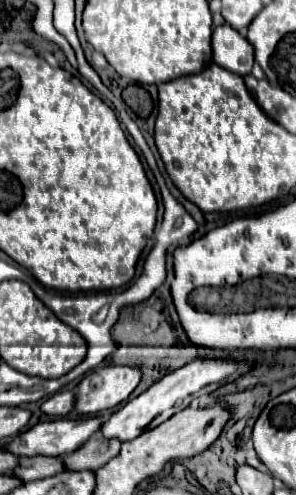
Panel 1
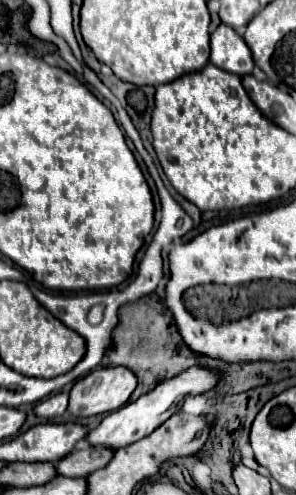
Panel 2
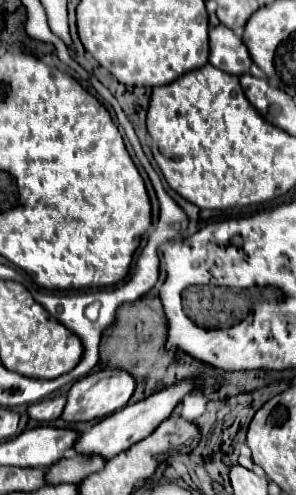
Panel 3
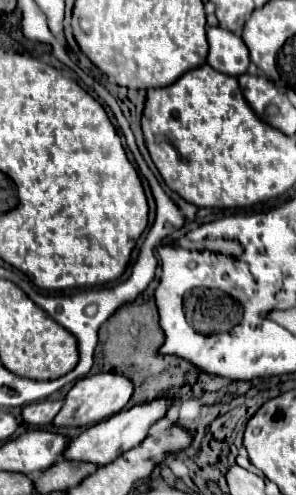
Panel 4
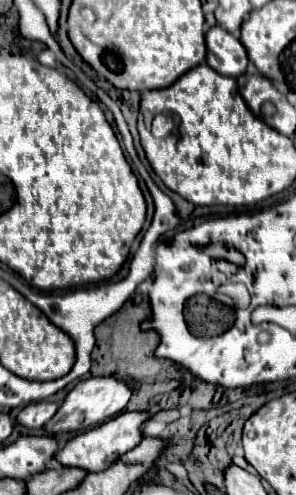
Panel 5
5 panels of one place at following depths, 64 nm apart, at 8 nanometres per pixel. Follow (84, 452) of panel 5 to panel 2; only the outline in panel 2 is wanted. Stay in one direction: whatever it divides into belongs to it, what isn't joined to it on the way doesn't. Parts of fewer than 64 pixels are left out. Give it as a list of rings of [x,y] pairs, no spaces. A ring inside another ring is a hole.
[[[198,366],[188,368],[182,374],[178,374],[176,378],[160,382],[152,392],[140,396],[136,402],[130,402],[130,404],[122,406],[120,410],[110,412],[94,430],[88,432],[86,442],[90,446],[102,446],[102,448],[108,448],[108,450],[116,452],[116,450],[148,436],[156,426],[166,422],[172,414],[176,414],[182,408],[184,398],[204,394],[206,390],[210,390],[216,384],[216,380],[218,380],[218,376],[216,376],[214,370],[206,370],[206,368],[198,368]]]

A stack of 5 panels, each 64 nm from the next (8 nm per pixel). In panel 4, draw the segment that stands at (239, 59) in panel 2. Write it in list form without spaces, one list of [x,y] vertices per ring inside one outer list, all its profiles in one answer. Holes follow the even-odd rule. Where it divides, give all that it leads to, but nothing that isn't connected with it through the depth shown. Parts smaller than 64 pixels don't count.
[[[216,26],[208,30],[208,64],[228,76],[240,76],[248,70],[250,56],[242,38]]]

